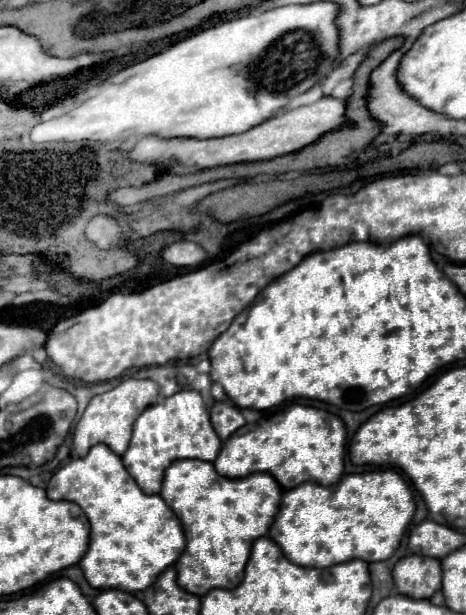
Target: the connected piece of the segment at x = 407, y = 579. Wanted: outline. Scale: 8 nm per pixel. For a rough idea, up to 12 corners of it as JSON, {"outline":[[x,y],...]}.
{"outline":[[410,554],[392,576],[398,592],[432,598],[442,586],[438,558]]}

